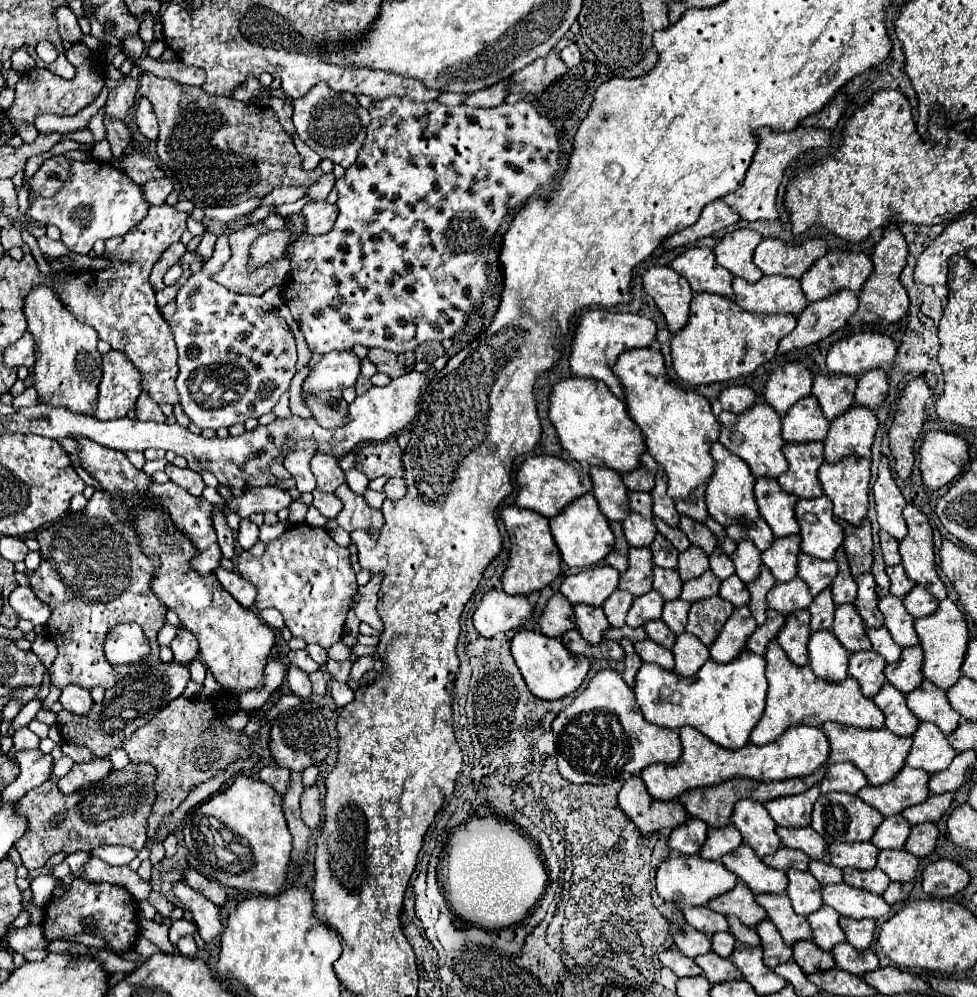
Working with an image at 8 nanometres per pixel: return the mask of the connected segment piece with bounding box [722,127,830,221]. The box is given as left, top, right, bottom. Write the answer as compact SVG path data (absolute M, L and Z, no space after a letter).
M808 127L808 129L794 129L788 133L772 133L770 129L758 129L756 131L758 137L758 147L756 153L752 157L752 163L746 171L746 179L742 183L742 187L726 197L722 197L722 201L734 209L740 219L744 221L758 221L758 219L776 219L778 217L778 209L776 209L776 193L778 187L782 183L784 177L784 169L798 159L802 153L806 153L808 149L814 147L828 147L830 145L830 131L824 129L816 129L816 127Z

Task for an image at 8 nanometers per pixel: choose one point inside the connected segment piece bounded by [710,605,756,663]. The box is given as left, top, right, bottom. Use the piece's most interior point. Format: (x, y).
(740, 625)

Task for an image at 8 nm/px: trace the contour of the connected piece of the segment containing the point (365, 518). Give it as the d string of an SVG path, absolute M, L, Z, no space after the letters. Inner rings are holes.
M340 485L336 489L336 497L342 501L342 511L336 515L336 523L344 531L356 529L380 529L384 525L382 511L372 509L362 495L356 495L348 489L348 485Z

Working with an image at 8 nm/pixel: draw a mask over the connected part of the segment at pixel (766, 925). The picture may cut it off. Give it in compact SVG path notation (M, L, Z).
M764 919L762 923L758 923L756 931L758 931L760 939L762 939L764 963L768 967L776 967L776 965L780 965L780 963L784 963L784 961L788 961L792 957L792 947L788 947L782 941L782 937L780 937L776 925L772 925L772 921Z

